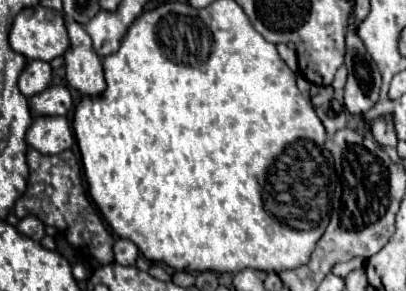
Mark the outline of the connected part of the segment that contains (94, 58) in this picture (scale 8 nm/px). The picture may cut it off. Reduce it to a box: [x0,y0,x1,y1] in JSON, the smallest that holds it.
[64,21,106,95]

